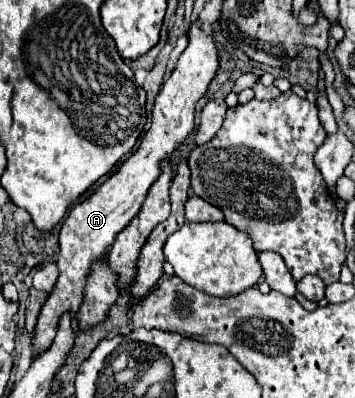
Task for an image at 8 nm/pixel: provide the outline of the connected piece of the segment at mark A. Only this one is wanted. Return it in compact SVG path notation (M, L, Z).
M193 23L189 29L189 45L181 53L175 71L163 83L157 95L151 127L147 135L143 137L139 149L131 157L127 157L121 163L121 167L105 183L101 183L87 199L73 205L73 209L69 211L61 227L61 233L59 233L61 253L57 259L59 279L37 317L35 335L33 335L33 355L39 355L45 349L49 349L57 333L59 317L63 313L71 313L71 327L73 327L73 333L77 333L79 327L77 327L75 313L81 305L83 285L85 285L89 267L111 249L117 233L123 231L123 227L127 227L127 223L139 213L143 205L143 197L147 197L149 185L155 181L155 177L159 177L159 163L163 159L169 159L177 151L177 145L193 131L195 105L205 95L211 79L217 73L217 67L219 67L219 49L213 37L205 37L201 29L197 27L197 23Z

